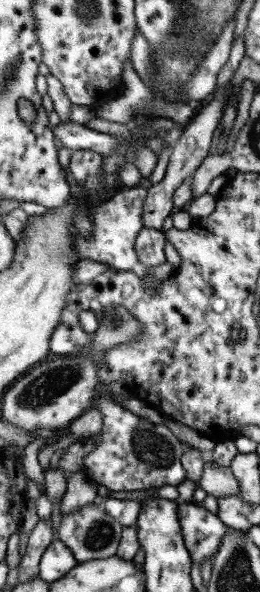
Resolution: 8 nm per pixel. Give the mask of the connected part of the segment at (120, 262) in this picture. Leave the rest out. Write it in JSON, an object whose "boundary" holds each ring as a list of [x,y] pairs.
{"boundary":[[[134,186],[119,189],[100,200],[90,217],[93,237],[86,239],[75,233],[75,246],[79,261],[91,259],[109,265],[116,271],[130,271],[139,265],[136,237],[144,229],[143,214],[146,192],[146,189]]]}

